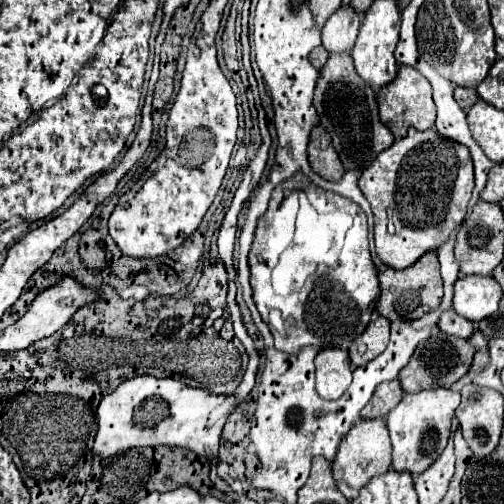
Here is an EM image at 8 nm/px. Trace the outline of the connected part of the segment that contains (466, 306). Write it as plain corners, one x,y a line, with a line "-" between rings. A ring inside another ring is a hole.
459,276
455,282
453,308
459,316
481,322
497,312
501,298
501,286
493,276

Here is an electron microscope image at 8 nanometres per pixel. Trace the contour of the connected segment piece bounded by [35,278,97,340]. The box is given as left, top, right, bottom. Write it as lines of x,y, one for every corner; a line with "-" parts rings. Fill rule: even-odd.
63,278
59,284
43,290
35,298
35,340
55,334
85,302
97,298
97,292

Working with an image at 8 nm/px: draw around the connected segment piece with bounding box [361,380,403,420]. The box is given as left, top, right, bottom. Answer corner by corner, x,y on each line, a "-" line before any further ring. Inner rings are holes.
393,380
393,382
385,382
381,384
371,402
361,410
361,418
363,420
373,420
373,418
387,418
387,414
401,402
403,398
403,390
399,386
399,380

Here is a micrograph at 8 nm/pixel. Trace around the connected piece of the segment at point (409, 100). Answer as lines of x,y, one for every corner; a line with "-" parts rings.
401,66
397,72
397,78
389,86
379,90
377,104
379,104
381,122
389,126
395,138
403,138
409,128
431,130
435,126
435,102
431,98
431,86
427,78
423,78
415,68

